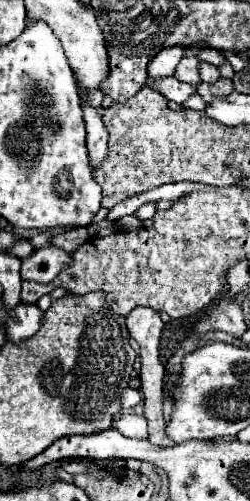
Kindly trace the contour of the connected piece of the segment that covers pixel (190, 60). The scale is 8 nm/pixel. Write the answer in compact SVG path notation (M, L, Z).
M197 44L189 48L189 52L181 58L177 70L175 70L175 78L179 82L189 82L189 84L197 84Z

